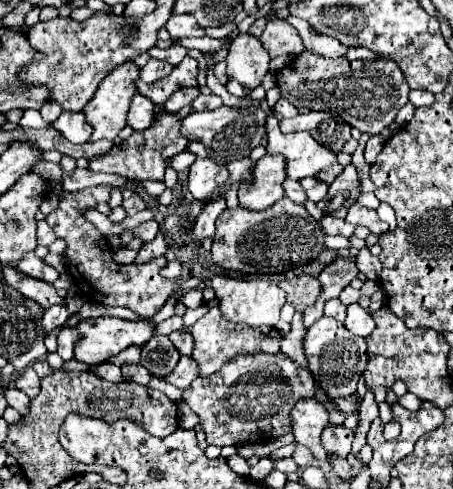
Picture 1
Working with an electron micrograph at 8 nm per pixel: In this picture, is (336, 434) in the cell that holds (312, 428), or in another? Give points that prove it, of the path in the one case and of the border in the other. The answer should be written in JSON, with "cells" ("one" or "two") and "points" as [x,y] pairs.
{"cells":"two","points":[[327,452],[324,449],[324,446],[322,445],[321,436],[324,427],[326,427],[326,425],[329,423]]}

